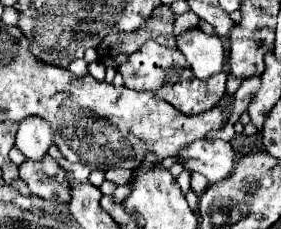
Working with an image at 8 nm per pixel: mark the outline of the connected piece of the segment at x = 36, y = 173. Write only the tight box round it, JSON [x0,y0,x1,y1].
[20,156,70,200]

